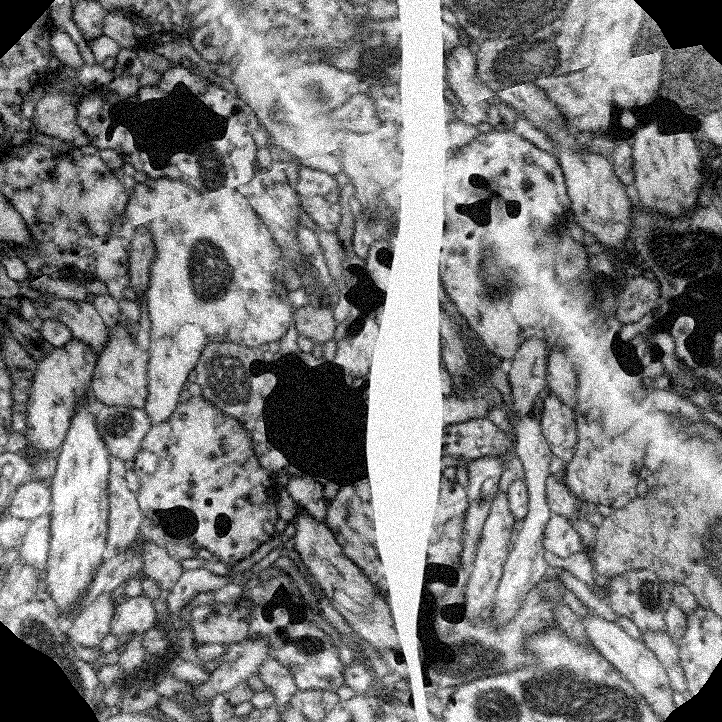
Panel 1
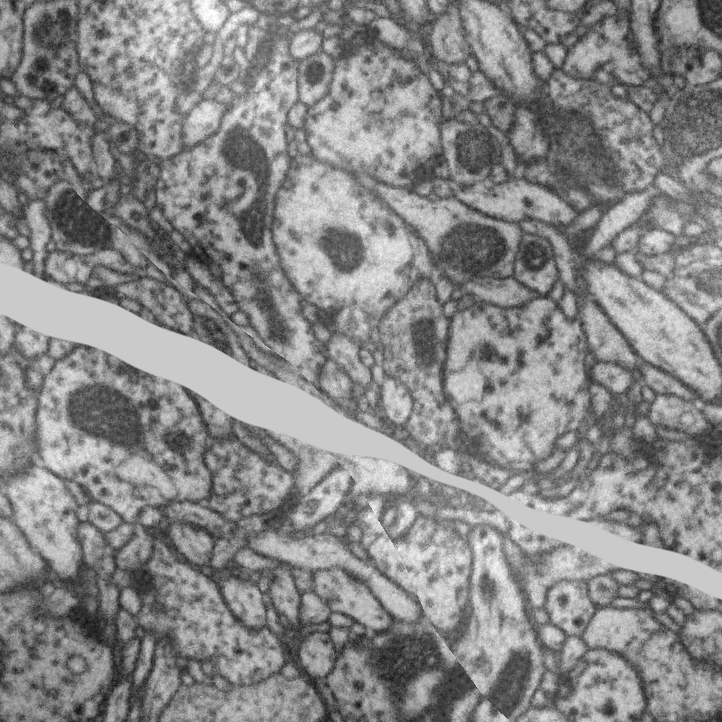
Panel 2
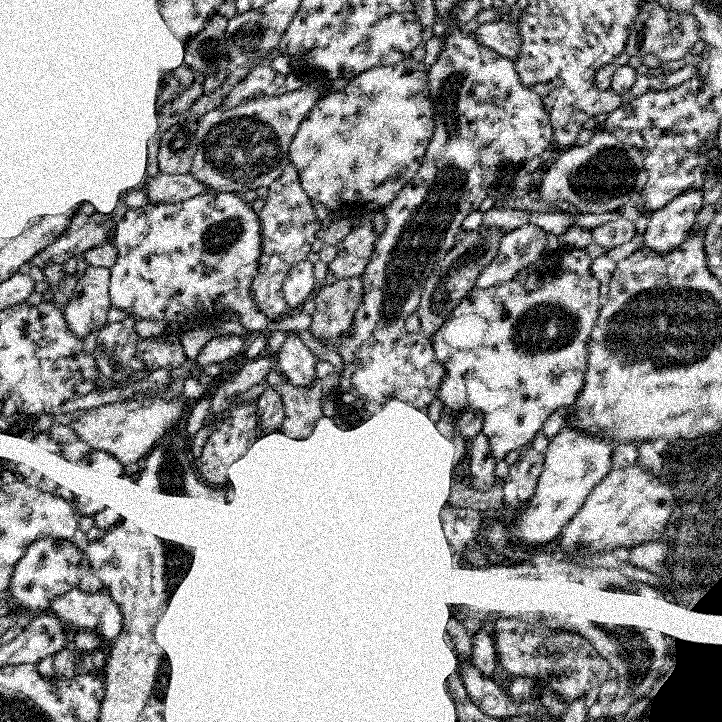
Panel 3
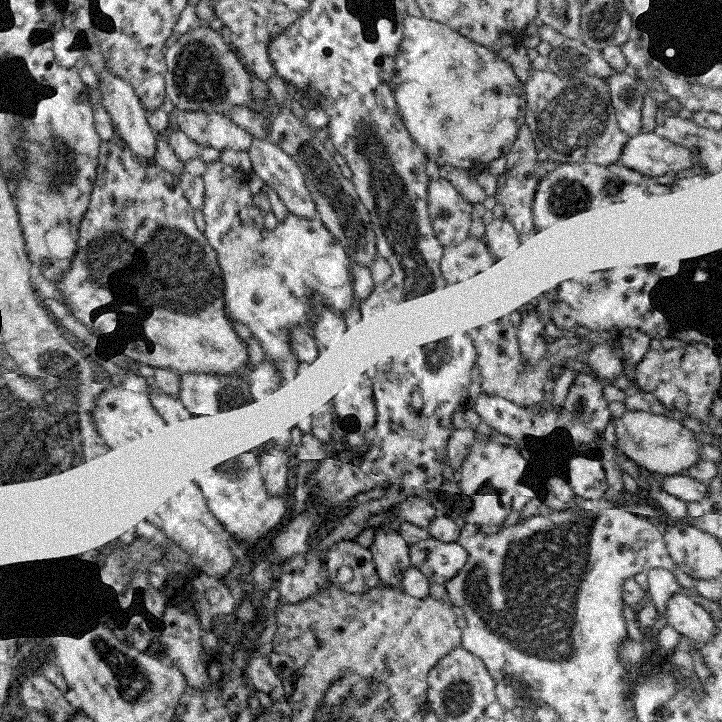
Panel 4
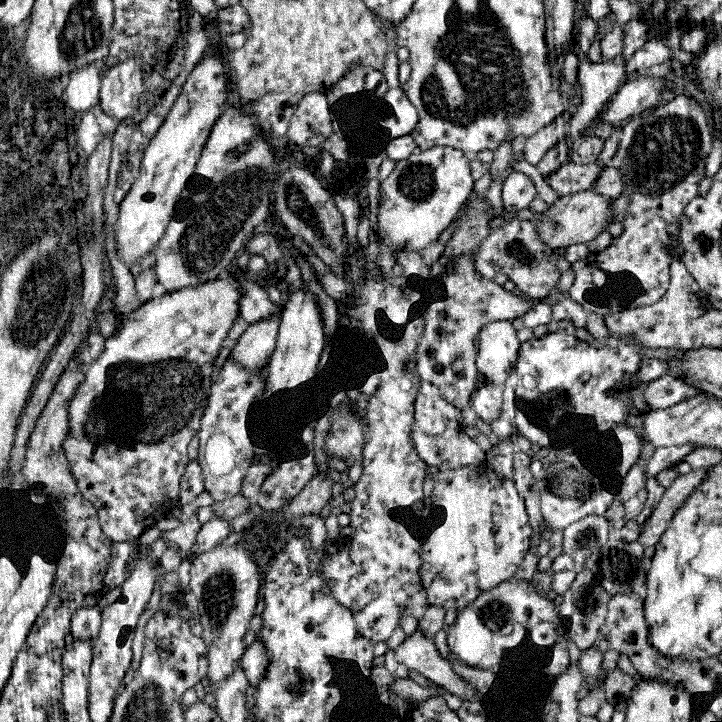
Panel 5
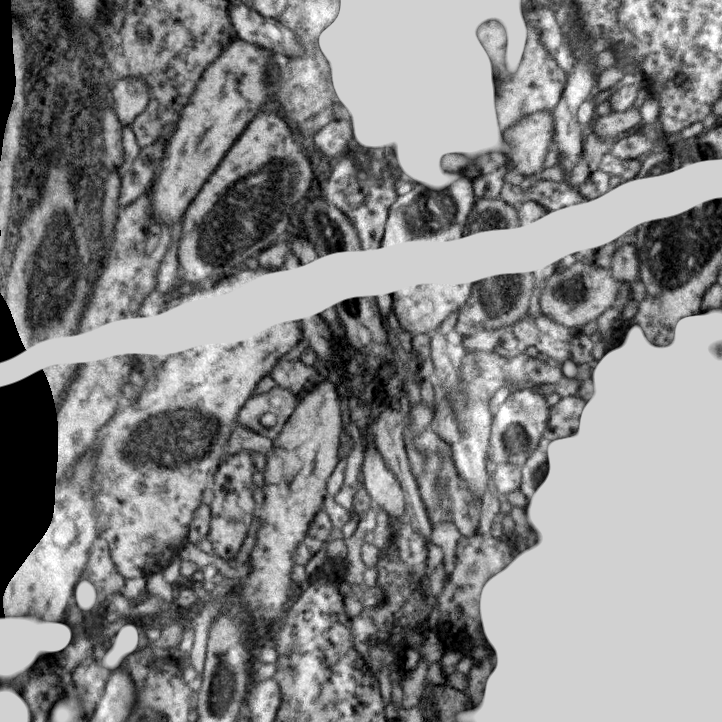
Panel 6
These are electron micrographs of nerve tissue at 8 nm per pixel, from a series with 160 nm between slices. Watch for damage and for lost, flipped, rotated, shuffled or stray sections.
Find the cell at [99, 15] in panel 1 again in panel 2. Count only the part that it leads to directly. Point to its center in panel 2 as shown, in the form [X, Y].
[212, 14]

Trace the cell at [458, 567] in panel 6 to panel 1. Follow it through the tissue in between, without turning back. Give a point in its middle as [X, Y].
[219, 277]

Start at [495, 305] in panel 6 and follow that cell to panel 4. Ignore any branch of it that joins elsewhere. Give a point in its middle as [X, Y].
[467, 266]

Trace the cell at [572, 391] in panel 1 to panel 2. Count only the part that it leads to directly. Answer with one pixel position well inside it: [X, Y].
[195, 542]

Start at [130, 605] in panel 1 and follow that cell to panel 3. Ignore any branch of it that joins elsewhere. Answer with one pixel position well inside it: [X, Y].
[17, 288]

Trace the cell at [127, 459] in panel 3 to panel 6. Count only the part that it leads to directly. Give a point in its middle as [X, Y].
[571, 299]

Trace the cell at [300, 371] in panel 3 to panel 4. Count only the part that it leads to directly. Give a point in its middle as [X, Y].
[532, 344]

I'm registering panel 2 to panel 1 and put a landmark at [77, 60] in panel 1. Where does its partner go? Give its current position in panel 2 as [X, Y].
[238, 30]

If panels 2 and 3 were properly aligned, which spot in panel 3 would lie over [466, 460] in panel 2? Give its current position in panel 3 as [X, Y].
[219, 337]

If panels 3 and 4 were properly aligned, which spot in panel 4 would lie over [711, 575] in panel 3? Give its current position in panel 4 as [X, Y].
[17, 457]

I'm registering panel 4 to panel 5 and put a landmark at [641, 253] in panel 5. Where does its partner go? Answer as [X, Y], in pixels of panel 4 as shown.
[696, 394]

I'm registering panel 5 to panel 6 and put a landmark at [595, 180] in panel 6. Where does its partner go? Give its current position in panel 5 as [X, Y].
[576, 149]

